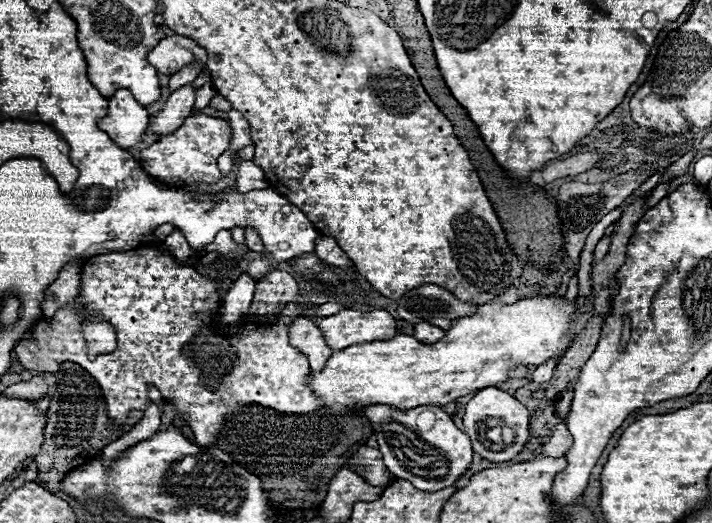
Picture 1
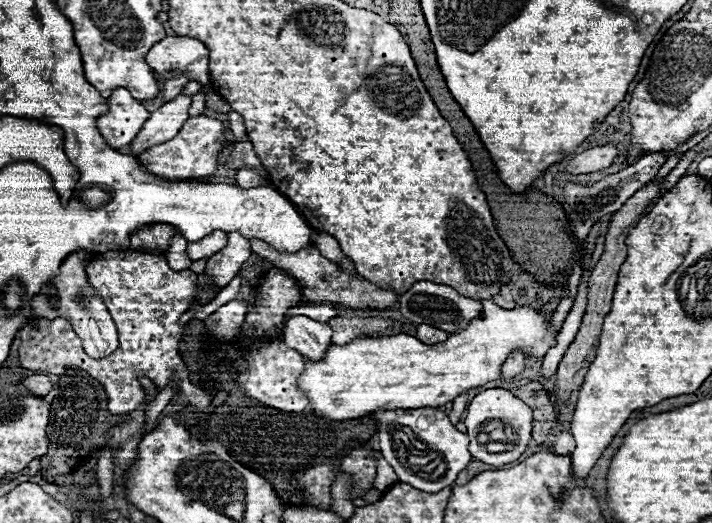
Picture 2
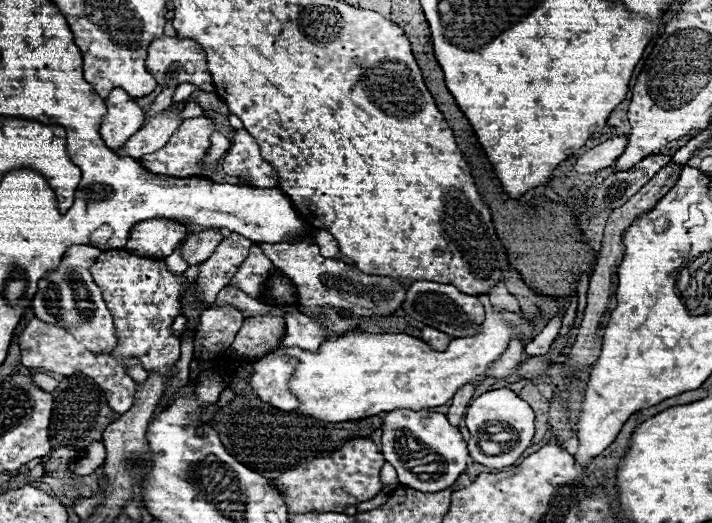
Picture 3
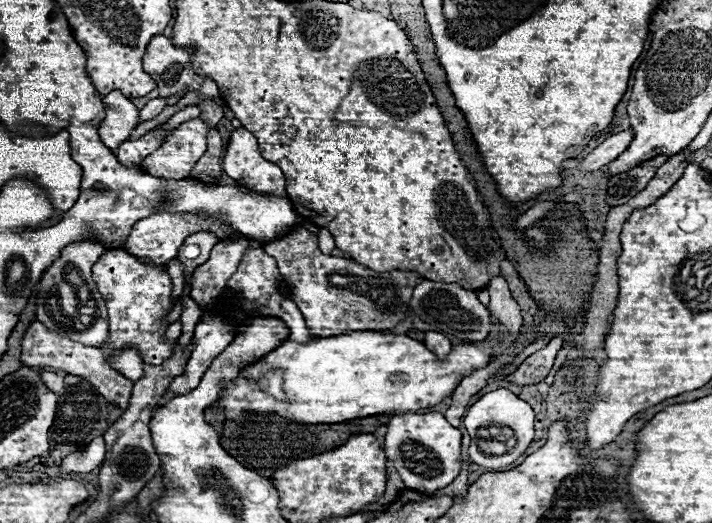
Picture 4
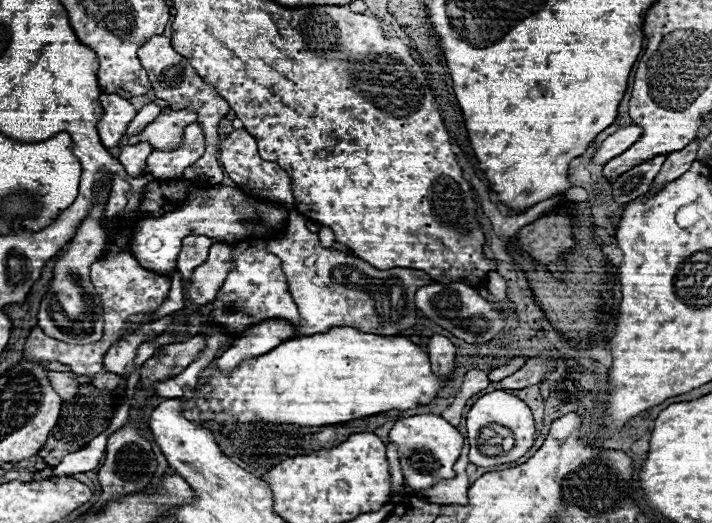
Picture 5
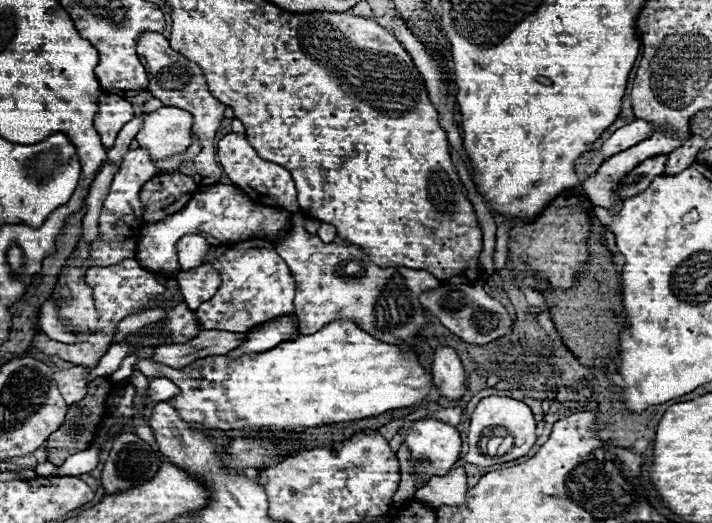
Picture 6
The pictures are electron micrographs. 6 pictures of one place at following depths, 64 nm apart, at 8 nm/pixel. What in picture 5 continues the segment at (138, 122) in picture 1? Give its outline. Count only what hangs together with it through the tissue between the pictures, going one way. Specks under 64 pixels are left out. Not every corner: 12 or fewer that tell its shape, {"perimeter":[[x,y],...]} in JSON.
{"perimeter":[[100,94],[104,114],[96,128],[114,148],[136,110],[118,94]]}

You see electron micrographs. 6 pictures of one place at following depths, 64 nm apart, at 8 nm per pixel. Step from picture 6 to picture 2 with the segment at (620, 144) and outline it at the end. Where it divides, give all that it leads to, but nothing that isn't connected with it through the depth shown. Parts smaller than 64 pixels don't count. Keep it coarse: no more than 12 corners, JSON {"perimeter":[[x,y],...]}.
{"perimeter":[[616,144],[596,146],[568,162],[570,174],[598,172],[616,156]]}

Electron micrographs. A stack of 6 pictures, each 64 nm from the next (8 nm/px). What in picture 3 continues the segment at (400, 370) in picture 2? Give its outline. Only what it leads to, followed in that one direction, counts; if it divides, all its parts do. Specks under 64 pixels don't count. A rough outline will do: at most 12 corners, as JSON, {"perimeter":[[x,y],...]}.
{"perimeter":[[522,314],[434,352],[408,334],[328,338],[298,360],[294,412],[346,422],[446,404],[484,376]]}

